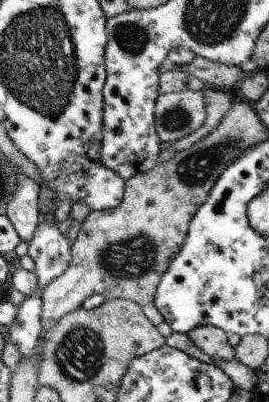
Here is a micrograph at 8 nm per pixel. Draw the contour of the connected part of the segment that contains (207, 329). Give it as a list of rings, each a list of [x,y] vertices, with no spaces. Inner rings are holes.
[[[199,326],[187,334],[188,338],[211,359],[231,361],[236,350],[229,345],[228,335],[213,326]]]

